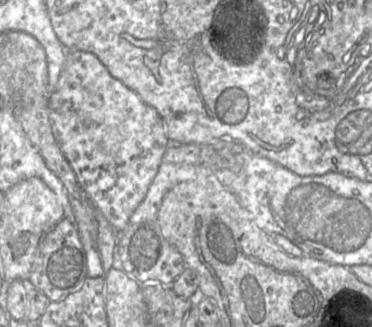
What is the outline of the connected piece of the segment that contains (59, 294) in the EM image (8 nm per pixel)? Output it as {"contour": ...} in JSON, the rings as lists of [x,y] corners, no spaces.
{"contour":[[[62,219],[39,242],[27,283],[46,295],[50,302],[60,302],[79,291],[87,278],[86,252],[77,226],[72,220]]]}

